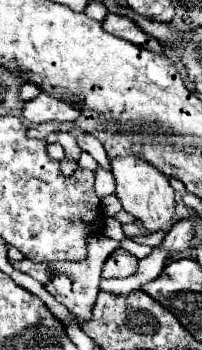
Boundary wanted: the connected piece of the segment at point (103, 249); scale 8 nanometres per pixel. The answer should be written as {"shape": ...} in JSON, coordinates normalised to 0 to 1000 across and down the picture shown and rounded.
{"shape":[[[465,671],[465,683],[446,683],[446,694],[426,694],[426,740],[406,751],[238,751],[238,763],[267,774],[267,797],[248,809],[228,809],[228,831],[297,860],[307,871],[327,871],[366,900],[386,900],[396,911],[446,911],[446,889],[455,871],[475,860],[475,843],[495,831],[495,774],[515,746],[545,734],[545,723],[564,711],[584,711],[594,694],[564,683],[535,683],[515,671]]]}

